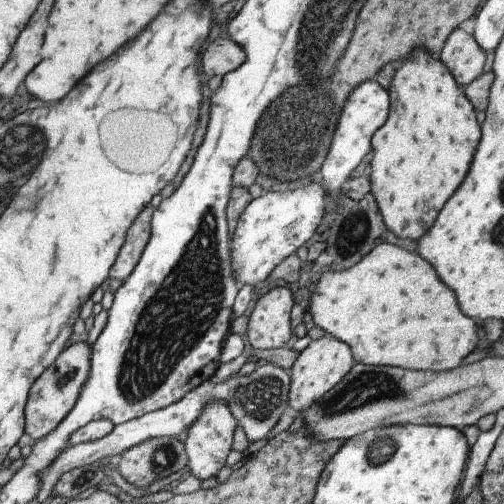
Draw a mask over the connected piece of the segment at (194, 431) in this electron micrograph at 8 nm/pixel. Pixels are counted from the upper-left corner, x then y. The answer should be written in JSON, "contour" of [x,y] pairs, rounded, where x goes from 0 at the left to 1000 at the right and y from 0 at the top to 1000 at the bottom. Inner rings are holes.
{"contour":[[[429,794],[409,810],[401,829],[377,849],[369,873],[371,895],[377,905],[375,925],[379,937],[399,954],[433,944],[437,933],[452,921],[452,905],[464,889],[464,861],[472,853],[472,839],[464,815],[452,806],[452,798]]]}

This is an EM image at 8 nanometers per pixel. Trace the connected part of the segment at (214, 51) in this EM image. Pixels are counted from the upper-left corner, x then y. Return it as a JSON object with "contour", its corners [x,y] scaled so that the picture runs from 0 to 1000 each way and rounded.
{"contour":[[[437,75],[429,79],[413,99],[405,123],[405,139],[417,151],[448,151],[472,135],[480,135],[492,121],[492,103],[464,83],[460,75]]]}

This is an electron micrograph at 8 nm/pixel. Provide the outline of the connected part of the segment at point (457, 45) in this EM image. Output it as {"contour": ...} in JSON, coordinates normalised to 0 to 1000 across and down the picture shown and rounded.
{"contour":[[[907,56],[885,77],[871,117],[885,127],[911,171],[921,175],[960,143],[964,103],[948,91],[938,67]]]}

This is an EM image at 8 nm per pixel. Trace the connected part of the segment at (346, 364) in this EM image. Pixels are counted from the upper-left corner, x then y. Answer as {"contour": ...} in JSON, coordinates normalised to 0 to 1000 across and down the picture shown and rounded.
{"contour":[[[643,665],[641,671],[621,675],[587,714],[577,730],[579,770],[577,770],[577,810],[585,819],[603,817],[623,798],[645,788],[663,766],[669,766],[700,734],[700,696],[694,694],[692,681],[679,679],[663,667]]]}

